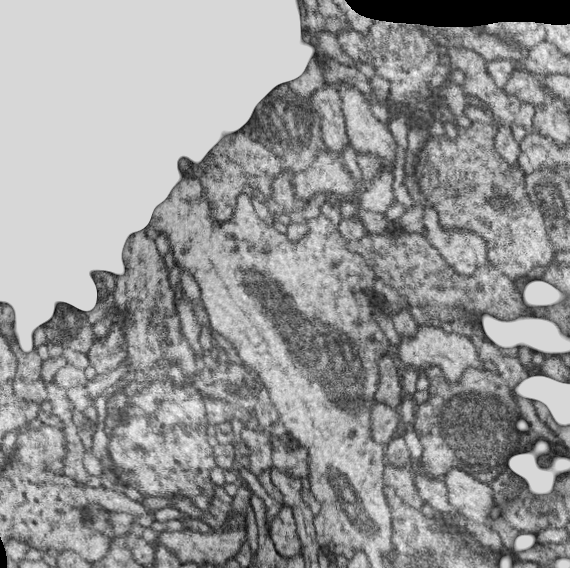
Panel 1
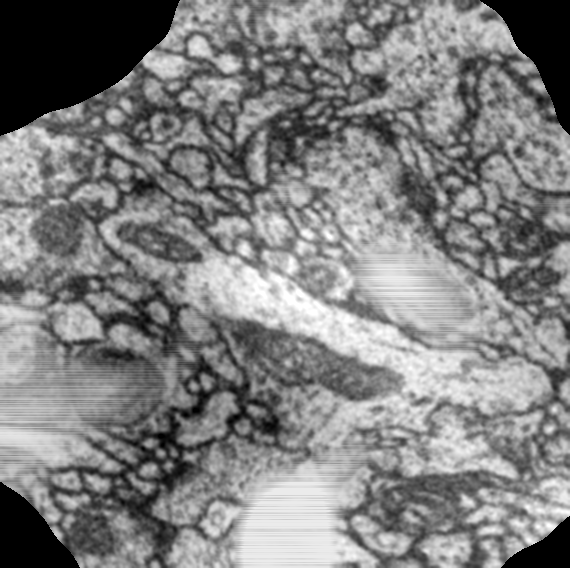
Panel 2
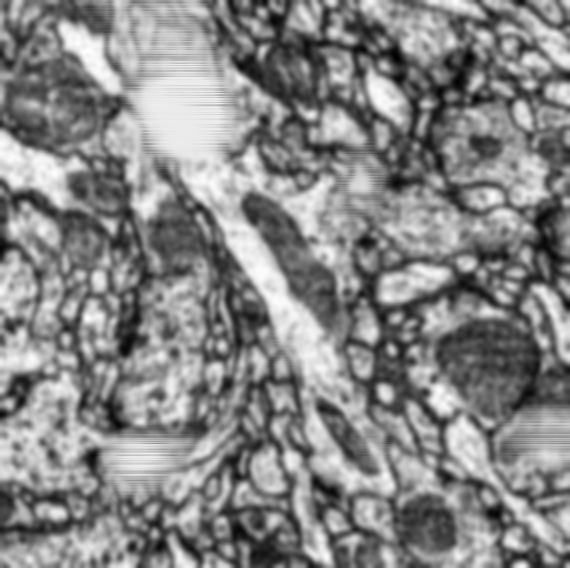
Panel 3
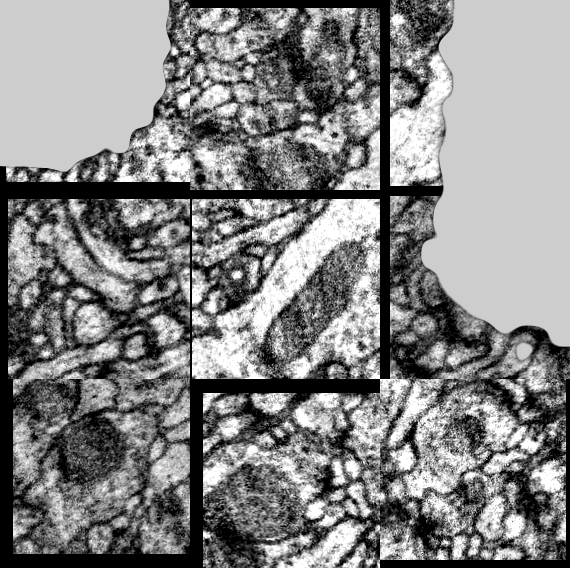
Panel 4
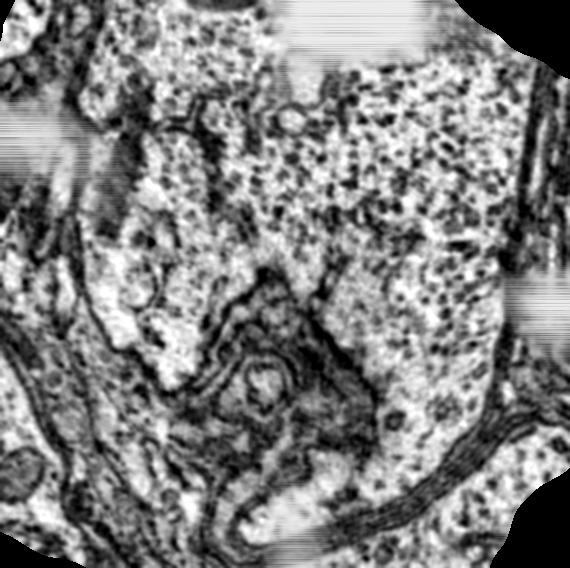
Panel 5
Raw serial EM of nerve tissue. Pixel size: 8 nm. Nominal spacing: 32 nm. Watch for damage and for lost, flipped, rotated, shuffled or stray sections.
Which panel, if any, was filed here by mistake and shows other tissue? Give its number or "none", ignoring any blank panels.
5

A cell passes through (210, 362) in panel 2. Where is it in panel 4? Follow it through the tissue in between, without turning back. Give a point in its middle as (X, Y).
(270, 404)

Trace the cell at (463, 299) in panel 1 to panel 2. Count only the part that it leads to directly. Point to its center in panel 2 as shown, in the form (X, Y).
(230, 467)

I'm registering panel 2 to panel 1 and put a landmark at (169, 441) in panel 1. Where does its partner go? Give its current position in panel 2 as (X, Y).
(354, 183)

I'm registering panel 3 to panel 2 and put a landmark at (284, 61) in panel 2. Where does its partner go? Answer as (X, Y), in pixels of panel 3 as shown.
(138, 517)

